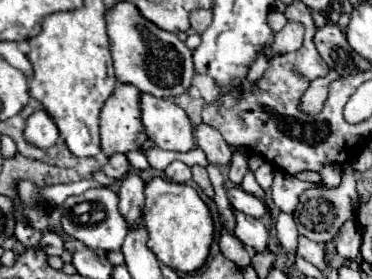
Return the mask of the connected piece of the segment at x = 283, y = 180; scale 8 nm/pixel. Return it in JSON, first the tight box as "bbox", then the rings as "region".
{"bbox":[272,172,322,214],"region":[[[276,172],[274,184],[272,184],[272,200],[282,212],[294,214],[298,196],[308,188],[320,188],[320,186],[322,184],[316,184],[316,182],[302,182],[296,176],[290,176],[286,172]]]}

